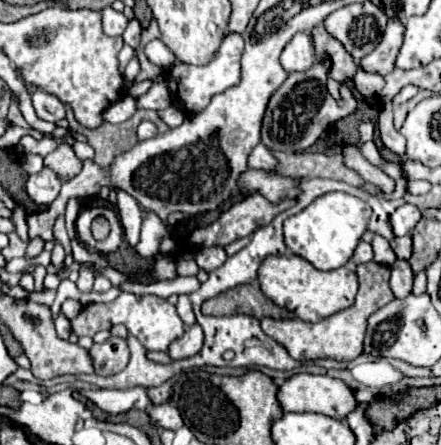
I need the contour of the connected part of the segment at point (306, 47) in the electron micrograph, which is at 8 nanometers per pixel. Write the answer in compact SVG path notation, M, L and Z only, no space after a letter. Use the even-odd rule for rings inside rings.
M296 33L292 41L284 47L280 55L280 63L288 73L294 71L308 71L314 65L314 53L312 43L306 33Z

